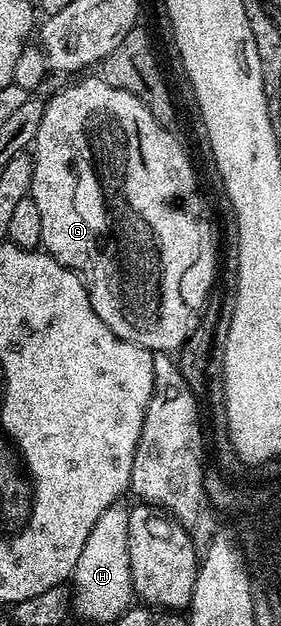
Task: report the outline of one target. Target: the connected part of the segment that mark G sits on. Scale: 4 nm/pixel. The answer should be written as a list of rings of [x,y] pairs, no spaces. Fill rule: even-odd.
[[[93,74],[78,84],[69,84],[66,88],[59,89],[53,97],[45,100],[43,122],[39,122],[39,134],[31,145],[31,195],[35,206],[39,206],[43,222],[41,244],[44,251],[56,258],[65,268],[72,268],[80,275],[85,281],[85,287],[89,289],[95,314],[103,318],[103,322],[116,336],[143,346],[154,354],[173,354],[184,346],[185,340],[202,321],[203,309],[214,291],[213,279],[217,276],[217,244],[213,241],[213,228],[209,225],[205,204],[197,193],[197,176],[193,173],[193,164],[189,161],[184,146],[169,132],[172,131],[159,123],[151,110],[147,110],[147,106],[143,106],[143,102],[135,98],[135,94],[127,94],[127,90],[119,90],[101,79],[100,75]]]

